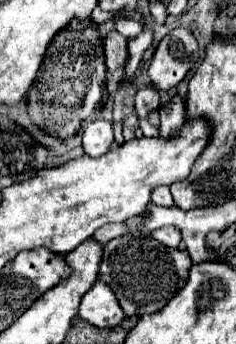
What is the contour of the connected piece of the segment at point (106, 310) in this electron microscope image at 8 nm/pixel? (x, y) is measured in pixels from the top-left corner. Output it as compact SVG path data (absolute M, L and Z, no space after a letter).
M96 280L94 286L84 294L78 316L98 328L118 326L126 318L114 292L108 284L102 284L102 280Z

